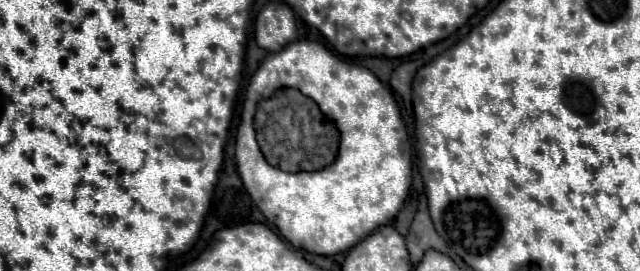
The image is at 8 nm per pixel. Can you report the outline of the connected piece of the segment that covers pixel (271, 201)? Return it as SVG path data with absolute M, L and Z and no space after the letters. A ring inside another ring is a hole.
M298 40L286 45L282 51L272 53L264 59L254 77L250 79L248 91L243 104L241 121L236 135L236 164L244 187L264 217L278 227L278 231L298 249L316 253L316 255L336 255L354 247L374 229L386 225L398 213L408 195L412 183L412 145L406 127L402 123L396 99L374 73L366 67L353 63L328 49L328 47L311 40ZM292 87L302 95L316 101L318 109L326 121L334 123L340 131L340 147L332 165L320 171L298 171L286 173L276 167L270 167L264 159L254 131L254 115L260 99L270 97L276 89Z

